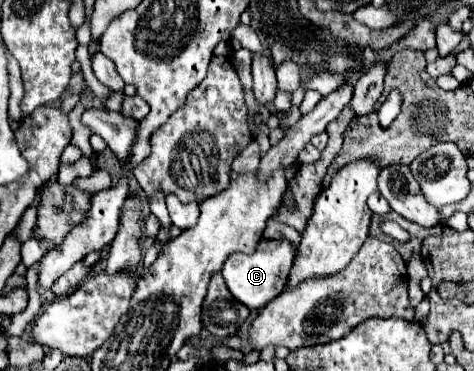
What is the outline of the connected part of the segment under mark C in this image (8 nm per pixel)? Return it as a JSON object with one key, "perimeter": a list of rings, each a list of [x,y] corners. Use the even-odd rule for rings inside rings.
{"perimeter":[[[262,239],[260,245],[256,247],[254,253],[246,255],[246,253],[232,253],[224,267],[222,267],[222,277],[230,289],[230,293],[244,303],[248,309],[264,309],[264,305],[268,301],[272,301],[274,297],[278,297],[286,283],[288,283],[288,275],[290,275],[290,267],[294,261],[294,249],[292,245],[288,245],[288,241],[280,241],[280,239]]]}

